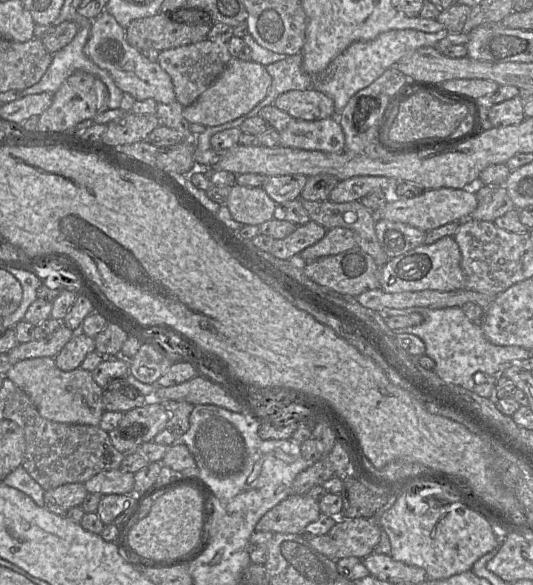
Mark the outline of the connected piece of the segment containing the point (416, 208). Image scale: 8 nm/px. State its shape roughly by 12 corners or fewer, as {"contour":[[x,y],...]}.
{"contour":[[426,189],[372,211],[425,232],[470,219],[470,189]]}

